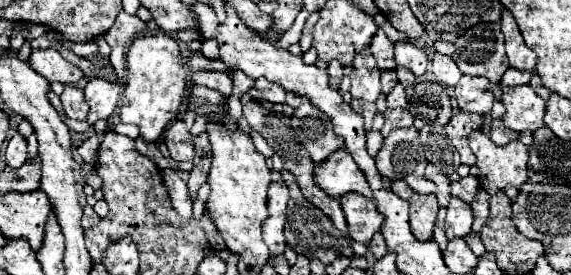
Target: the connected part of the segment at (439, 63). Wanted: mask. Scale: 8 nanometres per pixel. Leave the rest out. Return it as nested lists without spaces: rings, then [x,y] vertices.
[[[439,52],[431,60],[431,72],[433,72],[435,80],[443,86],[455,86],[459,82],[459,78],[463,76],[461,70],[457,68],[457,64],[449,56],[443,56]]]

